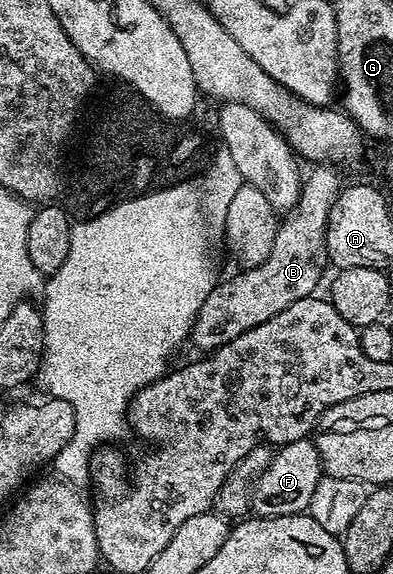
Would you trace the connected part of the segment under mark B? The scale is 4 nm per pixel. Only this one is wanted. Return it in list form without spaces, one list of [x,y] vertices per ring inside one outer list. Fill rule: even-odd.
[[[318,164],[313,167],[311,174],[305,175],[302,192],[293,210],[289,211],[281,219],[278,231],[276,232],[276,244],[272,244],[272,252],[268,252],[268,260],[264,264],[247,269],[245,272],[238,272],[235,278],[227,282],[219,281],[210,295],[200,304],[200,312],[194,321],[194,327],[190,330],[189,341],[194,342],[198,352],[209,352],[236,340],[244,332],[264,324],[276,312],[284,312],[288,304],[296,304],[296,300],[304,300],[315,293],[314,290],[322,282],[322,273],[328,270],[328,259],[326,256],[326,217],[332,208],[334,199],[338,197],[338,191],[342,189],[343,179],[338,179],[338,174],[333,165]]]

